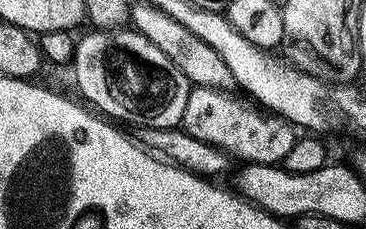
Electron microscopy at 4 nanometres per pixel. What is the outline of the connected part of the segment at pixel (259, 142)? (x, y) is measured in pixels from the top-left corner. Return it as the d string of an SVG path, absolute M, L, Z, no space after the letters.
M193 86L186 97L186 113L182 124L184 131L190 133L190 137L198 137L198 141L206 141L208 145L222 149L233 160L245 164L283 164L286 153L290 153L296 144L297 128L288 120L261 109L255 102L239 97L244 98L232 91Z

